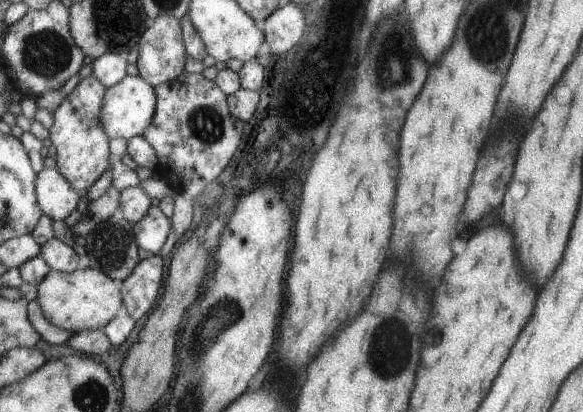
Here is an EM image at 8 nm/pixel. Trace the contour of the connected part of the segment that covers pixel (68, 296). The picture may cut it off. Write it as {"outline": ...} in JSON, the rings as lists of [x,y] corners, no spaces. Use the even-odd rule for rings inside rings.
{"outline":[[[79,267],[68,273],[51,270],[38,286],[37,300],[46,319],[66,331],[75,334],[84,330],[102,330],[120,311],[122,286],[107,273],[92,267]]]}

